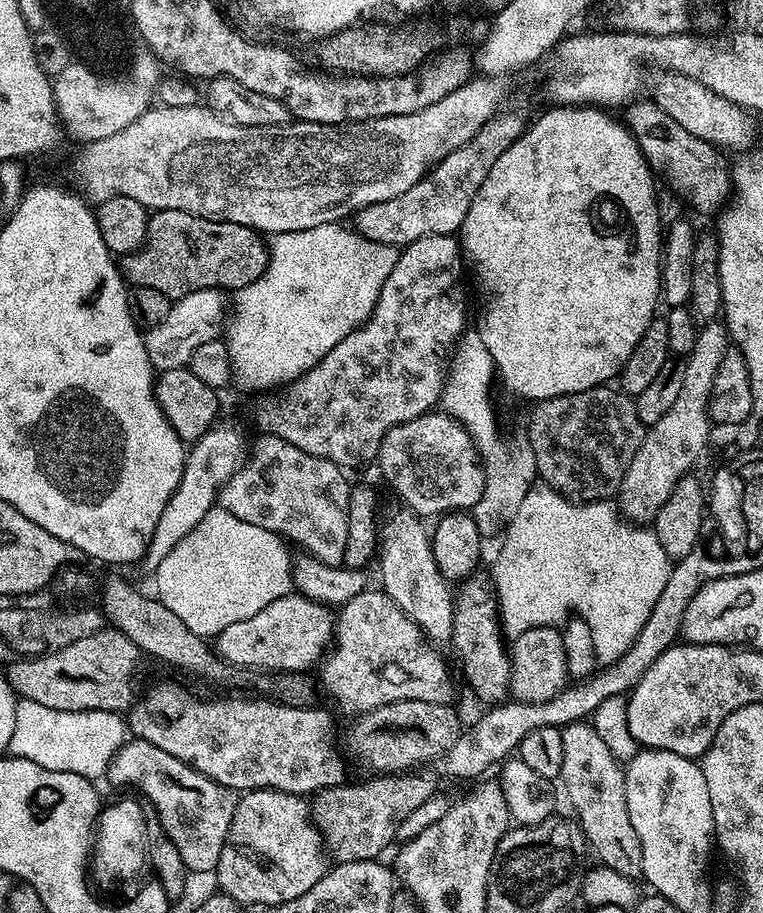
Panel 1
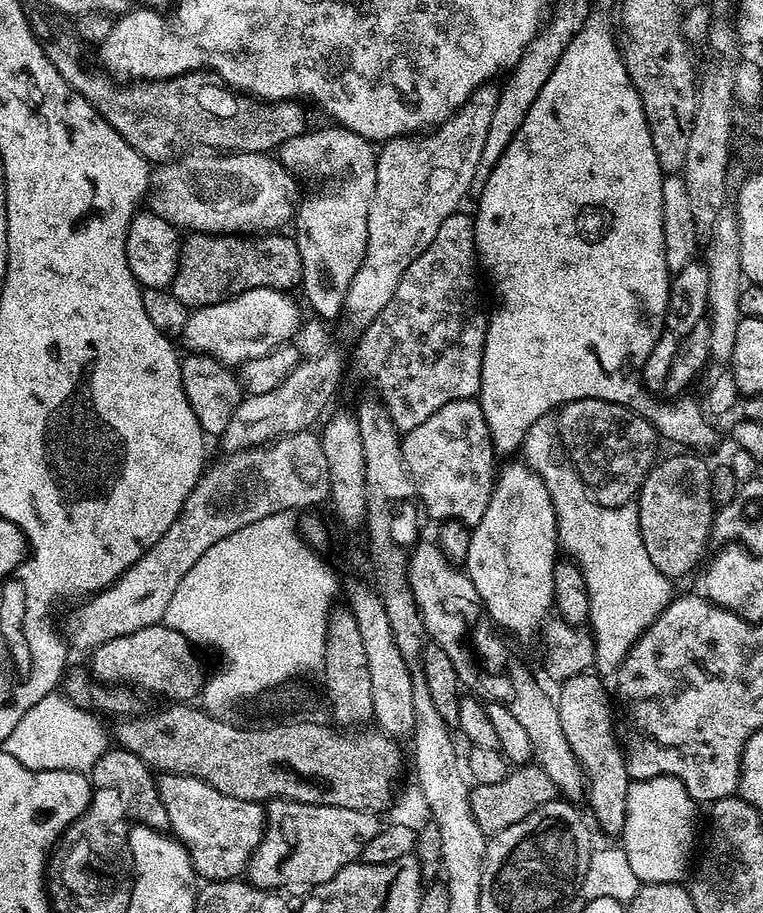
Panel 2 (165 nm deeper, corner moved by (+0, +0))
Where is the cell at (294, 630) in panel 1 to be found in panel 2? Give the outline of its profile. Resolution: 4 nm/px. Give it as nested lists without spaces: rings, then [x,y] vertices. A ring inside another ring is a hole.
[[[161,622],[134,630],[134,634],[122,634],[122,638],[110,638],[110,642],[91,649],[90,671],[102,684],[135,686],[141,693],[165,696],[168,702],[192,702],[195,696],[197,699],[201,695],[206,679],[206,671],[200,665],[196,652],[193,644],[178,634],[178,630]]]

